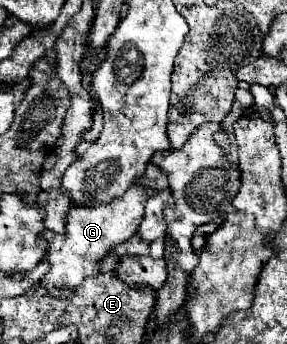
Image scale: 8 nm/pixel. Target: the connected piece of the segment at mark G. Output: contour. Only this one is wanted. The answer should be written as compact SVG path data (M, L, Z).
M134 183L122 197L114 197L114 201L106 205L70 205L70 211L66 215L66 233L50 233L48 229L44 231L48 239L48 261L50 261L50 271L42 279L42 285L54 295L62 297L66 289L76 289L82 285L84 277L98 275L98 263L108 255L110 247L130 239L142 221L144 205L146 205L146 189L142 185Z

